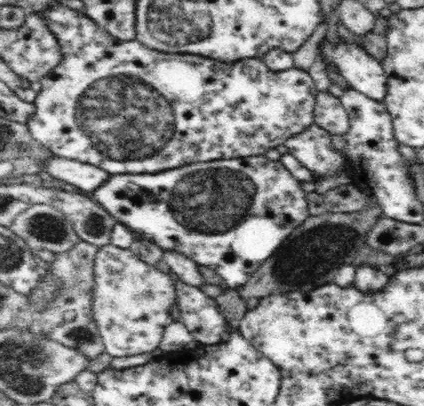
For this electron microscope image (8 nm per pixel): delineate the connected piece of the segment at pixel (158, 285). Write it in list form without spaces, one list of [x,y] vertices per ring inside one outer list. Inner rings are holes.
[[[111,244],[99,248],[94,260],[92,317],[104,342],[104,352],[113,357],[135,356],[160,348],[163,331],[172,323],[169,311],[177,302],[169,273],[141,261],[128,248]]]

